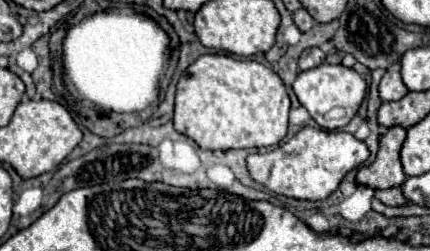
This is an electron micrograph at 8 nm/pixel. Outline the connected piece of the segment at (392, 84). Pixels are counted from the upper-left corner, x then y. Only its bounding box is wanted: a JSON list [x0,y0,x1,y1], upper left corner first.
[380,68,408,102]

